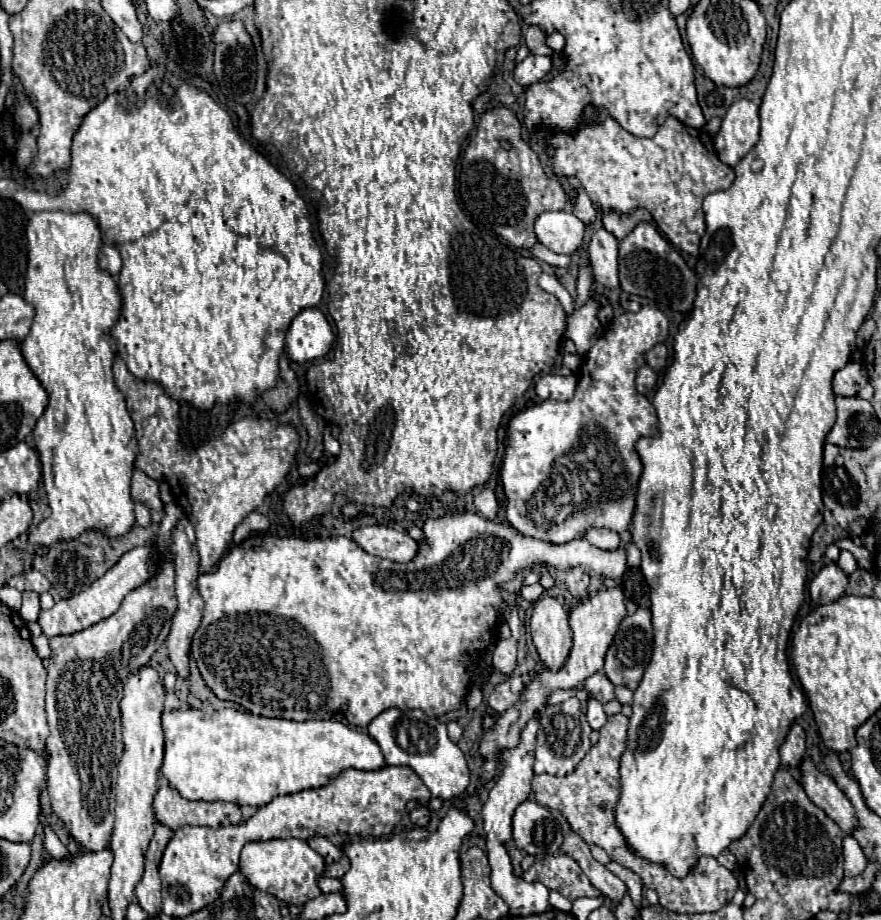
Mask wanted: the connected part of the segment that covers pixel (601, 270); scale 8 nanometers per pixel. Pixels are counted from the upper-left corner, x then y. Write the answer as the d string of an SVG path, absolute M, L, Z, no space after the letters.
M600 228L594 232L588 246L594 282L616 288L618 286L618 240L608 230Z

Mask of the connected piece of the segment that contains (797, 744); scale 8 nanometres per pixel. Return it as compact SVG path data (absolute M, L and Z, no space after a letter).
M792 724L782 748L780 748L780 758L784 766L796 768L802 758L804 758L804 750L806 750L806 734L798 724Z

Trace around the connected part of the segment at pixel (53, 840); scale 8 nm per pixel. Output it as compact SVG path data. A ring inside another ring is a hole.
M46 828L44 832L46 832L46 842L44 842L44 846L46 846L46 850L52 854L52 858L56 858L56 860L68 860L68 858L72 858L70 848L60 842L60 838L52 832L52 828Z

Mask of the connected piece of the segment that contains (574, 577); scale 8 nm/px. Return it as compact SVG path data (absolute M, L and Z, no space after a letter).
M572 568L566 576L566 588L578 600L584 600L588 596L588 584L590 578L582 572L582 568Z

